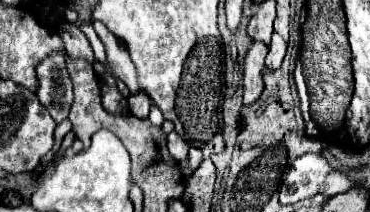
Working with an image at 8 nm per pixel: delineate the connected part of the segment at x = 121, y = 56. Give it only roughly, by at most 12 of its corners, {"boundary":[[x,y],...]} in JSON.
{"boundary":[[96,21],[98,37],[114,75],[132,95],[142,91],[128,51]]}

